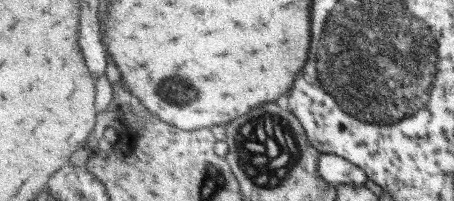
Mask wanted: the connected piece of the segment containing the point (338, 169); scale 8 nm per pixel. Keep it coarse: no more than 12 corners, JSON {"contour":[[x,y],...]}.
{"contour":[[320,153],[319,173],[333,185],[365,185],[348,159]]}

